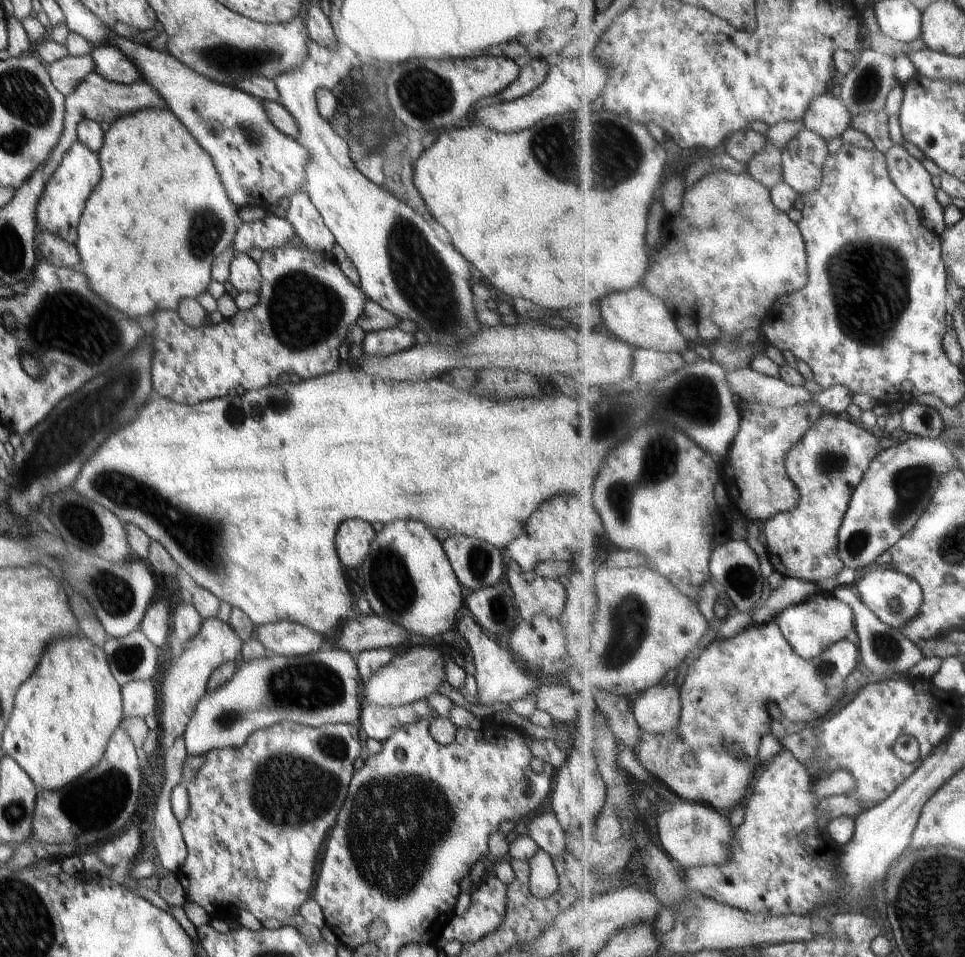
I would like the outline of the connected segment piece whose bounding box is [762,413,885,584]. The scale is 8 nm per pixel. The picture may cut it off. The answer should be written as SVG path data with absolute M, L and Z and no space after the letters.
M828 413L822 415L817 424L812 426L804 438L788 453L787 471L792 480L800 488L800 504L790 512L781 512L771 518L762 528L767 536L768 556L771 564L782 577L800 578L806 582L820 582L834 578L846 568L840 554L840 533L849 512L854 493L862 484L870 465L885 451L880 448L880 431L869 431L860 422L852 418L840 418L839 415Z

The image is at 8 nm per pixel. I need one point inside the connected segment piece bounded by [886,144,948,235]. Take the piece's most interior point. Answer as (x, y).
(912, 178)

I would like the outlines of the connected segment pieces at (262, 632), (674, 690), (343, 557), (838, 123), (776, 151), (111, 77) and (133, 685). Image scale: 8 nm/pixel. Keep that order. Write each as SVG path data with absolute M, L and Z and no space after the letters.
M288 620L258 626L257 632L260 643L269 654L286 657L305 656L328 644L328 637Z
M670 680L667 684L647 690L637 700L634 710L644 731L666 734L674 732L682 722L683 708L682 685L675 685Z
M346 520L338 528L335 544L341 565L348 569L358 568L370 552L370 546L377 532L362 520Z
M839 89L815 98L804 118L806 128L819 132L830 140L844 136L853 124L853 114L843 103Z
M769 141L767 147L748 164L748 170L767 187L785 180L784 149Z
M112 46L94 47L89 53L94 63L94 71L107 81L118 84L132 84L142 78L129 58Z
M136 680L120 687L124 717L141 717L156 715L156 690L153 682Z

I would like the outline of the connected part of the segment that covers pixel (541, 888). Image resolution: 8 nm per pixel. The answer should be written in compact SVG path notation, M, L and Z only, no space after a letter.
M536 850L536 854L528 860L529 890L534 898L549 899L559 887L559 878L555 871L553 858L544 850Z

